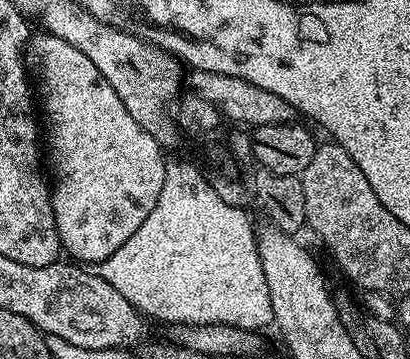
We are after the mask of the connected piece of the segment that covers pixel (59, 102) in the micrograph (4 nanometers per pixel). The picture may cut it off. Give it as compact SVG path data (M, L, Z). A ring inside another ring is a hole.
M39 32L39 35L32 37L28 41L25 51L25 65L39 82L43 82L37 86L37 94L43 97L43 110L41 106L41 114L47 117L47 126L45 122L45 150L51 153L51 162L49 158L49 174L53 179L53 189L51 192L51 203L53 204L53 216L57 220L57 232L59 233L59 245L64 251L67 250L72 259L79 264L97 264L101 260L105 260L109 256L113 256L113 252L117 252L117 248L121 248L121 244L125 244L125 240L129 240L129 236L133 236L133 232L137 232L137 228L145 222L145 216L149 216L157 202L157 196L161 194L161 184L165 184L165 168L167 162L163 158L163 150L159 147L160 139L154 134L150 134L145 128L141 128L141 124L137 124L137 120L133 120L133 116L129 116L129 112L125 109L125 104L121 104L121 96L117 96L117 92L113 92L113 88L109 85L109 80L105 80L105 76L101 76L101 72L97 72L97 67L93 65L93 60L89 60L89 56L85 56L85 52L77 52L77 48L73 48L73 44L65 44L65 40L61 40L57 36L46 32Z

